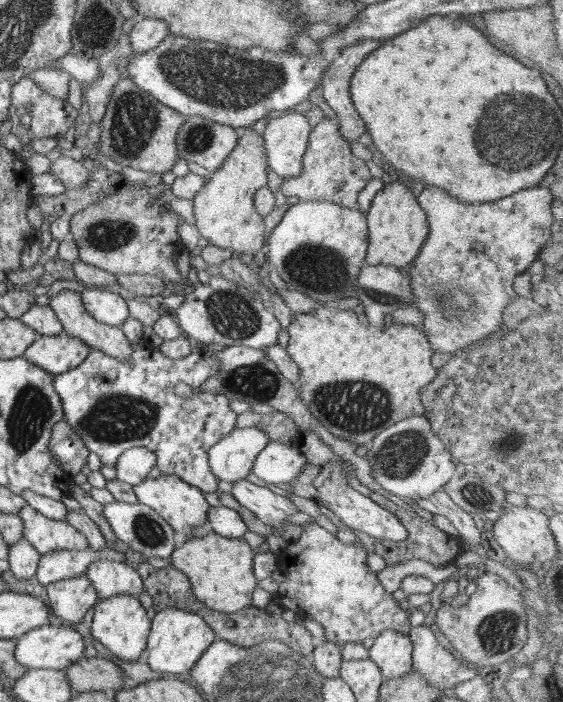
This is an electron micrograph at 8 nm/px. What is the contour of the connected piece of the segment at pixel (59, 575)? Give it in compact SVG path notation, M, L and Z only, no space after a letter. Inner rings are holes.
M114 549L102 550L51 550L41 554L34 580L46 586L53 582L74 578L87 572L88 565L95 560L110 560L124 563L126 555Z

